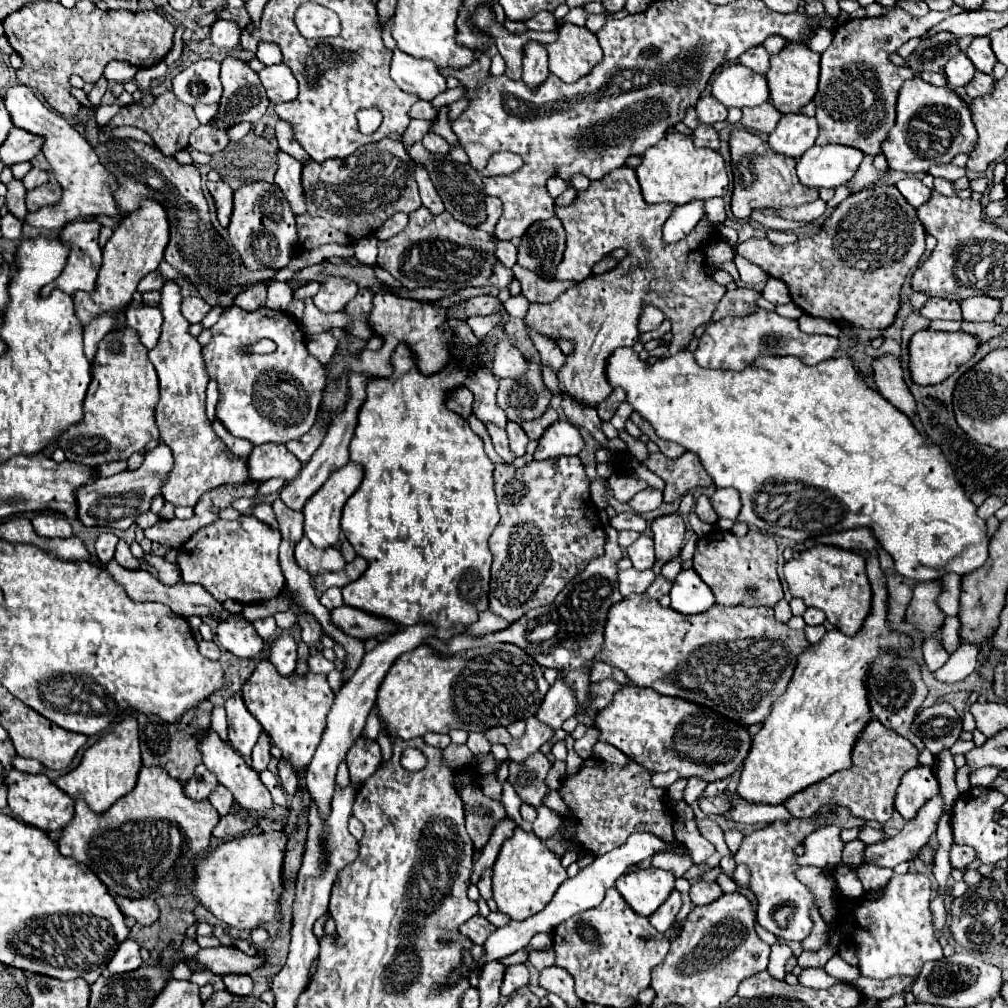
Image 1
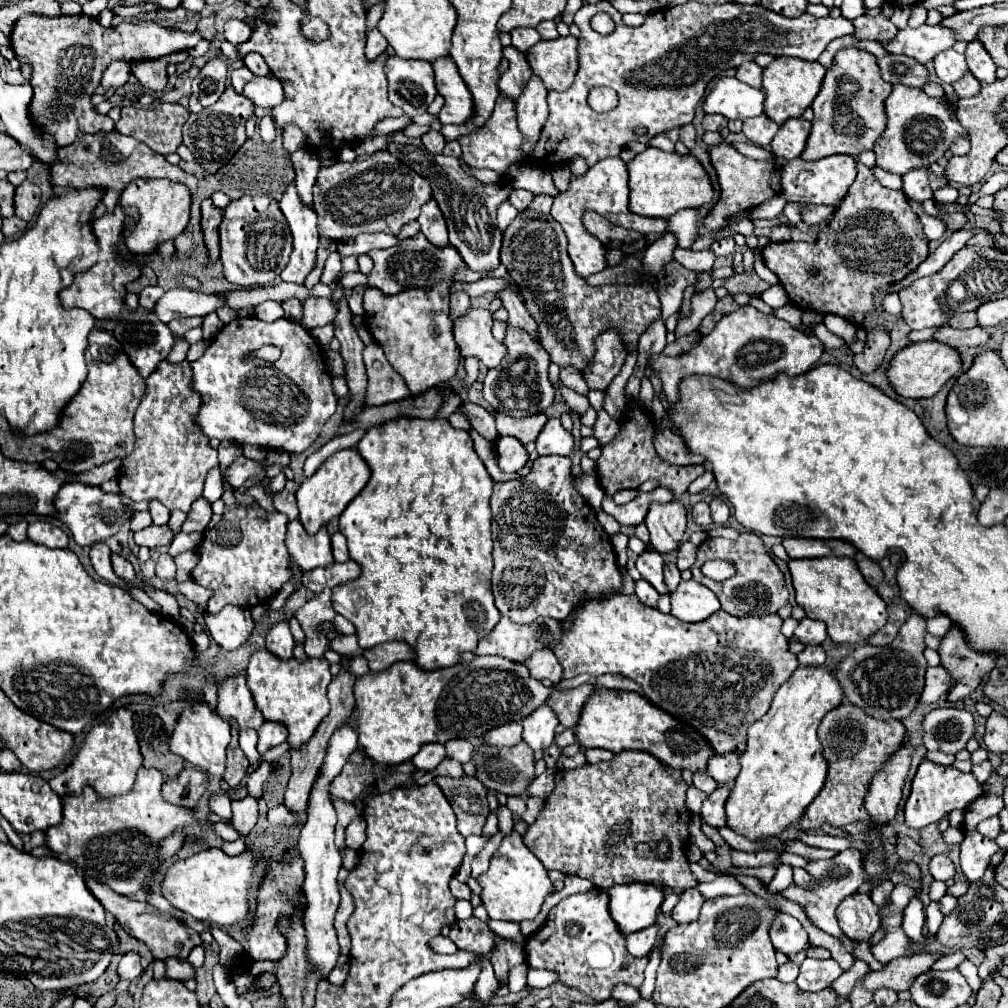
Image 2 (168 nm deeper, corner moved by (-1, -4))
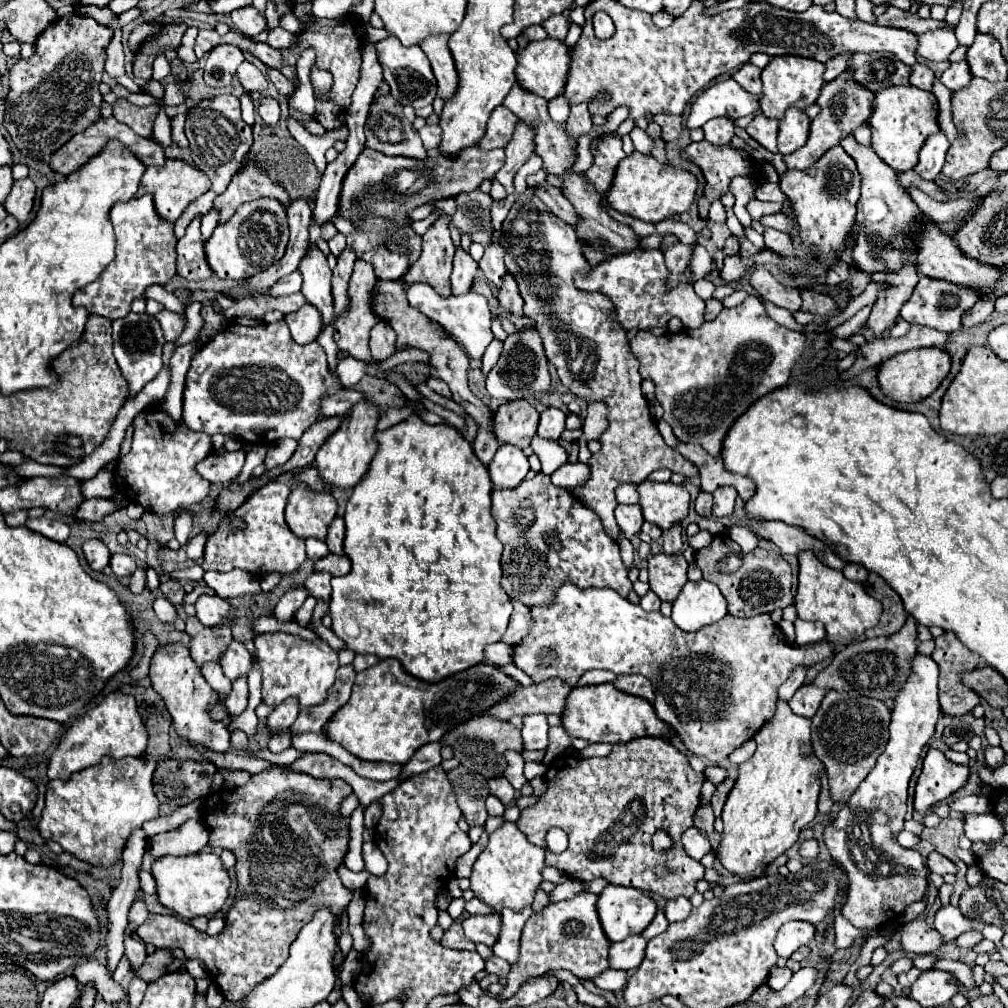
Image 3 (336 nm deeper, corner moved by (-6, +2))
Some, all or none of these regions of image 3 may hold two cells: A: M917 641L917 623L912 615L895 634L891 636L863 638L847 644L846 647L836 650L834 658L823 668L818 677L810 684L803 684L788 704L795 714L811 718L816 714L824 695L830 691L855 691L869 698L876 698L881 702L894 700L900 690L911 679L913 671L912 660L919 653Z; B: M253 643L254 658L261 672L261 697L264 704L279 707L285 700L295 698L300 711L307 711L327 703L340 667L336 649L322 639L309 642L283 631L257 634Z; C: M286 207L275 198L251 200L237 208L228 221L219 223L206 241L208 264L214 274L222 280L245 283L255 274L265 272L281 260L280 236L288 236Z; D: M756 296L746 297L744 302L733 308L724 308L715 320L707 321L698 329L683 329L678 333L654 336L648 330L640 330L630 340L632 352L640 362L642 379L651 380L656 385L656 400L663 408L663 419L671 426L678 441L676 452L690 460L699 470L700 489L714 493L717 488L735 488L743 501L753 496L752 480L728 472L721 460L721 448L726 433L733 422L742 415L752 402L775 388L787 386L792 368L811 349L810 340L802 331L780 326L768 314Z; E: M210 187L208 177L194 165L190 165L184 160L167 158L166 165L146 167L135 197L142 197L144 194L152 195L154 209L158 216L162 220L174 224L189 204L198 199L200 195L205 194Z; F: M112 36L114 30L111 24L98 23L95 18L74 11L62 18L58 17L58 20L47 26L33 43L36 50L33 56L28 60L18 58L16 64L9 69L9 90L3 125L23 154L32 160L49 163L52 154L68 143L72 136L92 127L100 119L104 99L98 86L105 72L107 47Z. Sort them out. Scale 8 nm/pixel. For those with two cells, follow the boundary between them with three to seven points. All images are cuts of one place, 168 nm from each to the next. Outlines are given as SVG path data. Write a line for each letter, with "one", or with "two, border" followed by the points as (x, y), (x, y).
A: one
B: one
C: one
D: two, border (677, 440), (681, 439), (697, 443), (710, 454), (719, 457)
E: one
F: one

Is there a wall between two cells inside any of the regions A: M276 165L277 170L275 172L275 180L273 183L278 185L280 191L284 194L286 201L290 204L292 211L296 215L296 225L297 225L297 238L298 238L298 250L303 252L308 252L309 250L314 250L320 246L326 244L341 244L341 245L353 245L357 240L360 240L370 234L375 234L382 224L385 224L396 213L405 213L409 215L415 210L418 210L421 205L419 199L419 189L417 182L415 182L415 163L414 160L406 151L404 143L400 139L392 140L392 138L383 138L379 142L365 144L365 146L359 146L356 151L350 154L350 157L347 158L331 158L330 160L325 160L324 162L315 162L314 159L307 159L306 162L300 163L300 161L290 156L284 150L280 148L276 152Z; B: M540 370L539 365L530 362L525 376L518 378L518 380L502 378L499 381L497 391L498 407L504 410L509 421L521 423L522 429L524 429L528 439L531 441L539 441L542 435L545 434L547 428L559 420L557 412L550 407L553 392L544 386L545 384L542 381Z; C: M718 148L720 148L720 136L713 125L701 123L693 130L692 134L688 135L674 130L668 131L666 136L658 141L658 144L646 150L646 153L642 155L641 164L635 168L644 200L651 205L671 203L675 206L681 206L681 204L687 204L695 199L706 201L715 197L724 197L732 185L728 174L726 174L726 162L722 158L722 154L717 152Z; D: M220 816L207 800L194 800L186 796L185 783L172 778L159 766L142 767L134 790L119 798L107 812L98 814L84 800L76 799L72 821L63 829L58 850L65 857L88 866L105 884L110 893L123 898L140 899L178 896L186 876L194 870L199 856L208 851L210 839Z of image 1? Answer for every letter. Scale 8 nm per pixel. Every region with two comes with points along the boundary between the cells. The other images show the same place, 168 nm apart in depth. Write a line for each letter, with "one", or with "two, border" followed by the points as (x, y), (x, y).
A: two, border (303, 163), (300, 171), (300, 182), (306, 209), (303, 213), (296, 215)
B: two, border (550, 407), (538, 417), (524, 420), (521, 423)
C: two, border (692, 134), (693, 142), (697, 146), (716, 150)
D: one

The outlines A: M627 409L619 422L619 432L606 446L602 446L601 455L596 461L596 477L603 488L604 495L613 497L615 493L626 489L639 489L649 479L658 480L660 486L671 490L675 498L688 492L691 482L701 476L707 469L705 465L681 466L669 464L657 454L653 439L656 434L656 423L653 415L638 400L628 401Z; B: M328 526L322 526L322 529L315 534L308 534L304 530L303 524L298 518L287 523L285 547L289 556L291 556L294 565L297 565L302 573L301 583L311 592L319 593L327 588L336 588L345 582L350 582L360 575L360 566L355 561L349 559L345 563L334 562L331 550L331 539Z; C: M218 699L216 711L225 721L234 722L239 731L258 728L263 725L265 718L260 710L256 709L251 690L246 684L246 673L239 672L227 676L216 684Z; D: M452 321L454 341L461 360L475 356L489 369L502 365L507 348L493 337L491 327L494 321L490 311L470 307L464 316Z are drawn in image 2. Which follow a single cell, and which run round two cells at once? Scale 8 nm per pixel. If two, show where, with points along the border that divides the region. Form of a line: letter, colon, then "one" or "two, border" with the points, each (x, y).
A: one
B: two, border (333, 560), (329, 564), (317, 566), (303, 572)
C: one
D: one

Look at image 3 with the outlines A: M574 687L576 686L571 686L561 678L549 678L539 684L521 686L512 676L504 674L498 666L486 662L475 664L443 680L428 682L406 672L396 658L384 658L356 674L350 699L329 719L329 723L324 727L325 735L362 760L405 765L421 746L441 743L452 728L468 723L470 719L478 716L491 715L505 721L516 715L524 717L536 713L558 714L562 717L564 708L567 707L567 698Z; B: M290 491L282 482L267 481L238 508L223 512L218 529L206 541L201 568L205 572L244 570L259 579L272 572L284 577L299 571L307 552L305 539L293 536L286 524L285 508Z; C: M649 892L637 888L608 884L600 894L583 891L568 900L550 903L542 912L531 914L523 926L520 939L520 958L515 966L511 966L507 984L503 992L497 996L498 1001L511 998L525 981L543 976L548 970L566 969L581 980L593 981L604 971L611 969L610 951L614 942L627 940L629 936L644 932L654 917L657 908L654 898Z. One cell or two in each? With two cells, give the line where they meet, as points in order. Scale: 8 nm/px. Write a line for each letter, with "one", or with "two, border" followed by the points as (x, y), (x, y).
A: two, border (521, 686), (503, 702), (497, 703), (489, 711), (490, 714)
B: one
C: two, border (599, 894), (595, 907), (599, 920), (602, 923), (603, 931), (613, 942)

